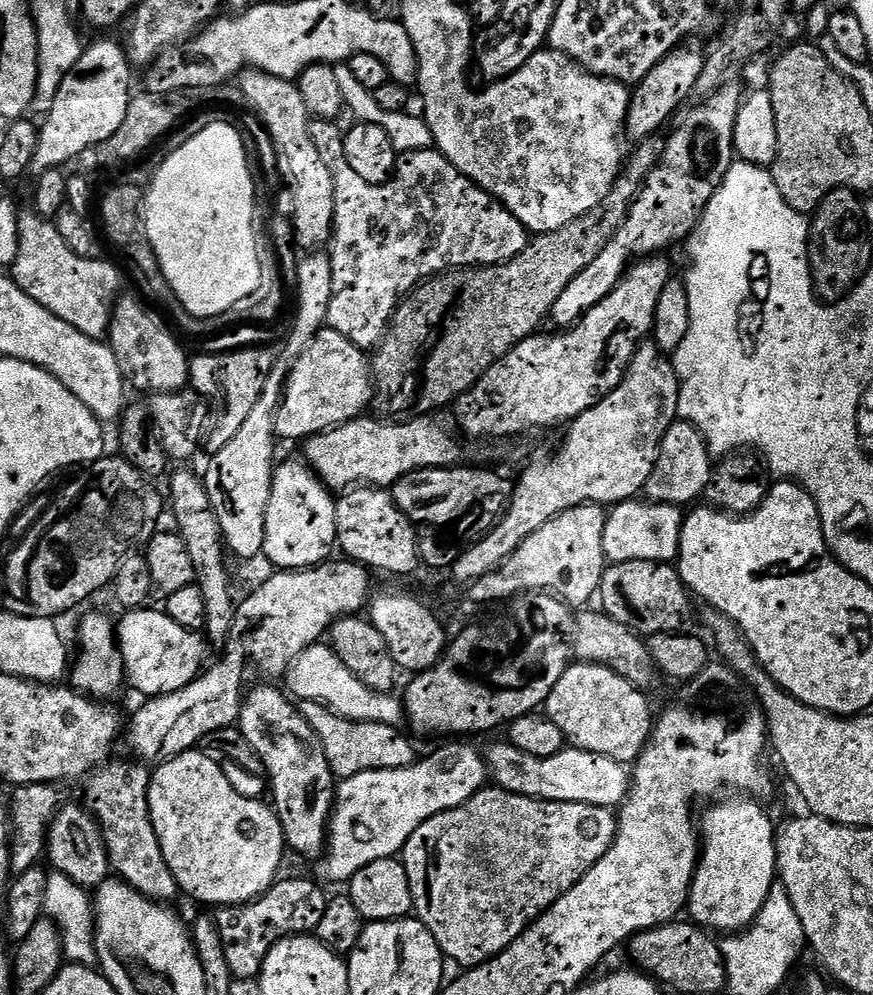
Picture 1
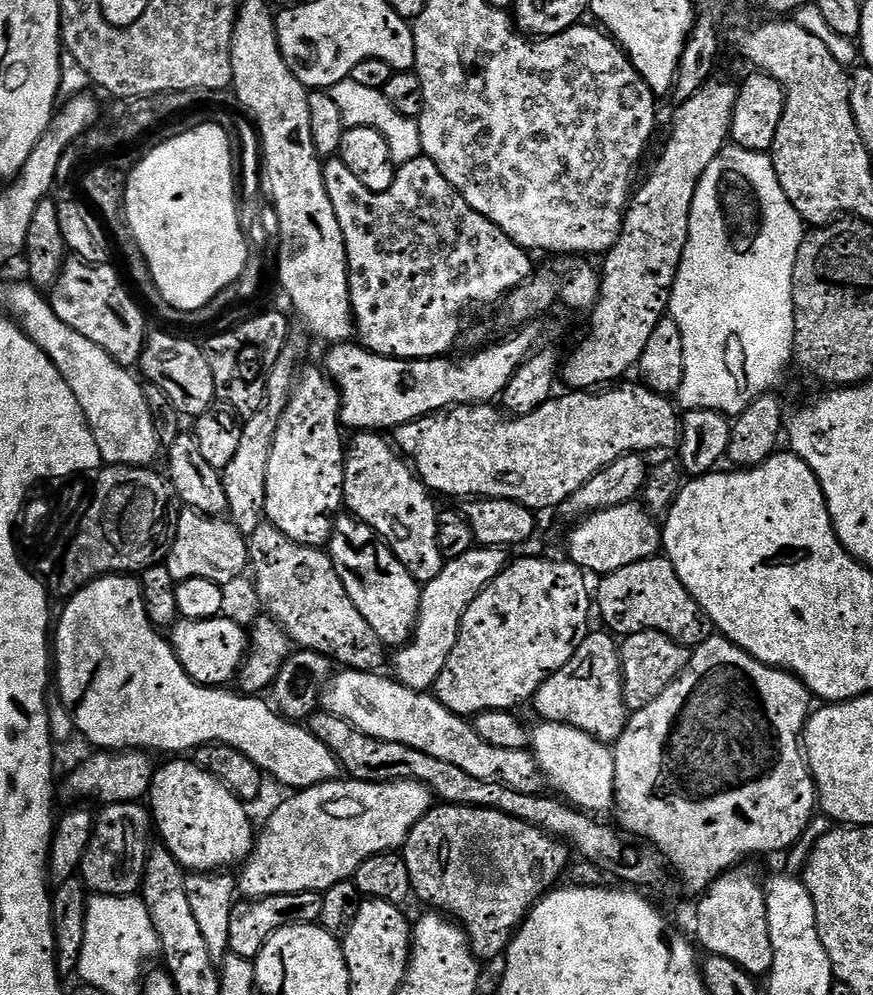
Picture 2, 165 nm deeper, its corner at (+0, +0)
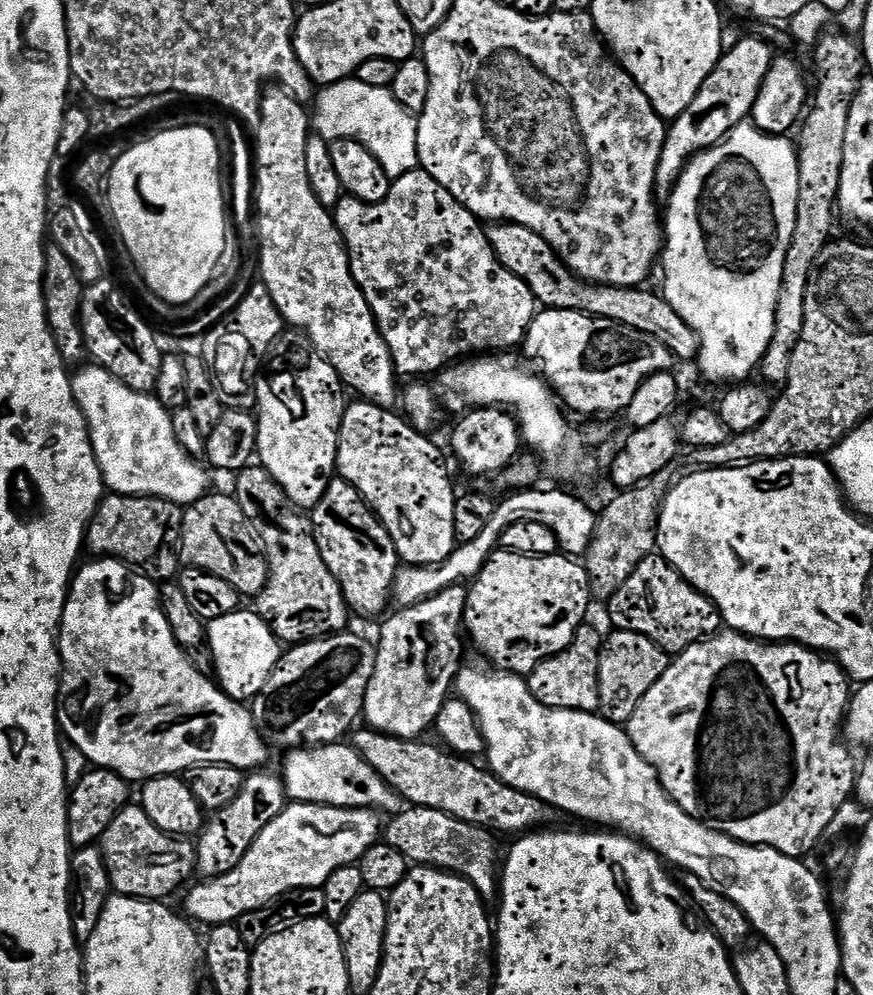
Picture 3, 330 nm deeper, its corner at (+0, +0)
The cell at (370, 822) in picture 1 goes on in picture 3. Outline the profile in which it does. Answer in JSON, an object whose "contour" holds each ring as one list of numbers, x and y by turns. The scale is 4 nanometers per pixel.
{"contour":[[289,803,282,814,278,814,278,818,266,825,258,838,254,838,250,850,246,850,246,858,242,858,242,862,238,862,238,866,234,866,230,874,222,874,213,880,201,879,200,884,193,883,193,888,187,889,188,901,184,908,193,916,191,919,197,925,230,924,242,918,242,914,250,914,250,910,273,904,278,897,288,892,302,888,323,888,326,878,330,878,334,870,359,862,366,850,378,843,382,836,380,819,381,813,371,808,335,808,325,804]]}

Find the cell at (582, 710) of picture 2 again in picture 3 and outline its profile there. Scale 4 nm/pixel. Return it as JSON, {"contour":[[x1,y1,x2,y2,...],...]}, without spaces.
{"contour":[[588,622,581,624,570,646,566,646,566,650,541,662,526,678,530,694,534,694,534,698,538,698,542,706,575,712,599,713,598,662,600,661,602,632,591,628,590,624]]}

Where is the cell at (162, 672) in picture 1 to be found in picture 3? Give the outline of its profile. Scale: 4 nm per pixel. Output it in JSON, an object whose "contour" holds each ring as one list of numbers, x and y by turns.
{"contour":[[241,610,226,614,226,618,207,621,208,648,212,651,215,679,232,700,251,702,266,686,270,674,278,666,282,655,282,642,255,610]]}

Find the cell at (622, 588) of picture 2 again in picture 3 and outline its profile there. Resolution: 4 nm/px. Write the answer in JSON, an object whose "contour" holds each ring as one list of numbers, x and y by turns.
{"contour":[[648,556,618,586,618,590,606,602,611,627,622,632,637,632,664,649,669,654,679,654,694,646,699,640,717,635,722,621,716,604,702,595,680,571,669,564,663,556]]}

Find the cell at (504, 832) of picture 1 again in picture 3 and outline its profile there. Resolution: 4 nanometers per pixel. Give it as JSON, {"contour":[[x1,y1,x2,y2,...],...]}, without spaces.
{"contour":[[405,807,395,813,386,824,386,842,394,850,402,850,409,862,416,866,431,866,444,872,453,872,466,878,478,890,486,902,498,896,498,856,496,860,497,837,483,824,462,822,442,810]]}

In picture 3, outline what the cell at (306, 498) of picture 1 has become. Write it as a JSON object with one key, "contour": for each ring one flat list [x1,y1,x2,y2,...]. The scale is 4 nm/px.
{"contour":[[299,330,285,331,276,342,274,351,266,364,266,371,261,375,256,386,256,425,258,426,258,442,256,456,263,468,274,478,290,502,301,510,311,510,322,502,322,494,326,494,326,486,337,475,336,459,338,458,338,442,340,441,340,419,344,416,346,400,340,397,342,381,315,348,306,346,308,335]]}

